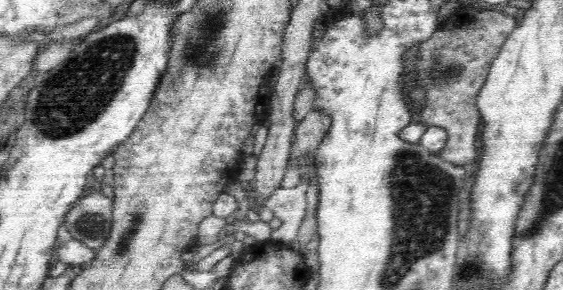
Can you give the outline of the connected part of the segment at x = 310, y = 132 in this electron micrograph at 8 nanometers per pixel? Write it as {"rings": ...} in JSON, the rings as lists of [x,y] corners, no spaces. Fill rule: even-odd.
{"rings":[[[313,110],[307,113],[305,119],[296,124],[290,159],[301,159],[305,155],[313,155],[327,135],[330,125],[331,118],[328,115]]]}

